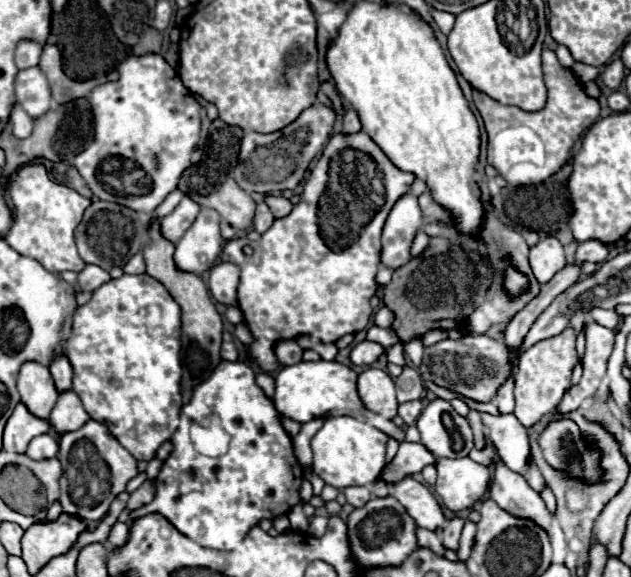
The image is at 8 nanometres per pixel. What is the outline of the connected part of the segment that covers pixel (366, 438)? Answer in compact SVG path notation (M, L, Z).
M330 417L312 437L312 469L324 479L324 483L338 489L370 485L376 481L386 463L386 441L388 435L370 423L362 423L352 417Z

